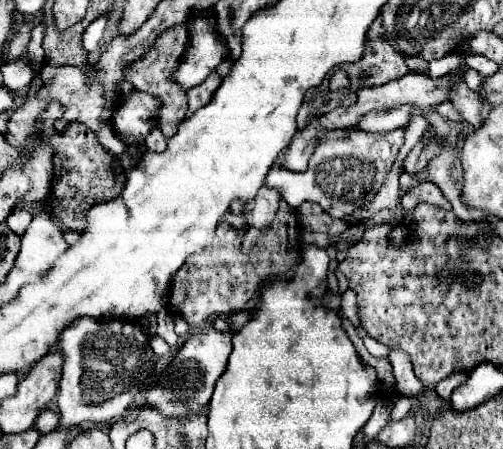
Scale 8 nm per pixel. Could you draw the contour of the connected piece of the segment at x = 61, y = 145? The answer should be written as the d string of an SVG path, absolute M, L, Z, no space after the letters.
M41 114L37 118L37 128L39 132L43 132L45 138L49 138L50 144L52 139L53 150L55 150L53 178L51 178L53 214L65 228L79 232L85 228L85 214L91 204L107 202L121 194L125 186L125 168L121 166L119 158L115 158L105 148L101 148L96 134L81 123L73 122L67 132L59 134L53 131L51 126L45 128L43 114Z

